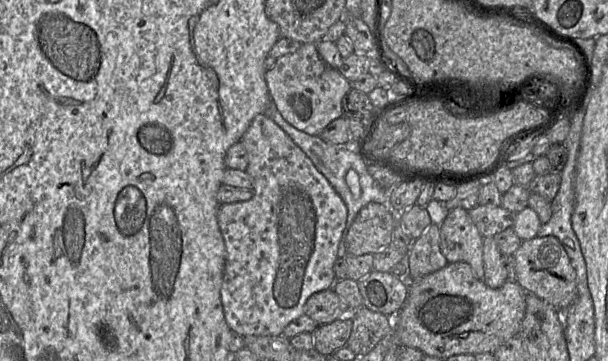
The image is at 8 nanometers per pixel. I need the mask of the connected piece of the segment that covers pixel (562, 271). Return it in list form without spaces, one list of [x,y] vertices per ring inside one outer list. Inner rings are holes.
[[[548,235],[524,240],[512,255],[516,282],[527,293],[534,293],[557,310],[566,309],[577,299],[576,272],[558,238]]]

